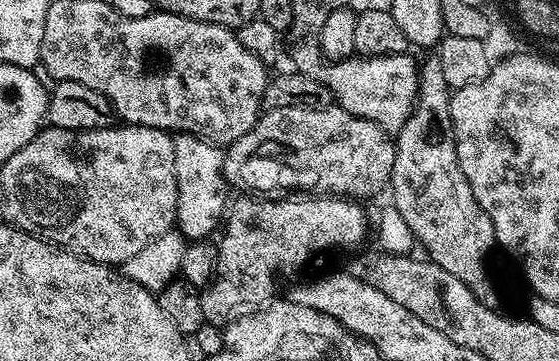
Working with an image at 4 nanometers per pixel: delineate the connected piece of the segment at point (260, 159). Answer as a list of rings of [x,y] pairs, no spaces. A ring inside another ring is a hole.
[[[337,105],[321,109],[272,107],[260,114],[245,137],[226,148],[223,175],[234,190],[236,187],[239,191],[255,191],[251,193],[259,197],[268,193],[314,193],[319,197],[354,197],[364,201],[390,184],[394,160],[395,144],[388,132]]]

